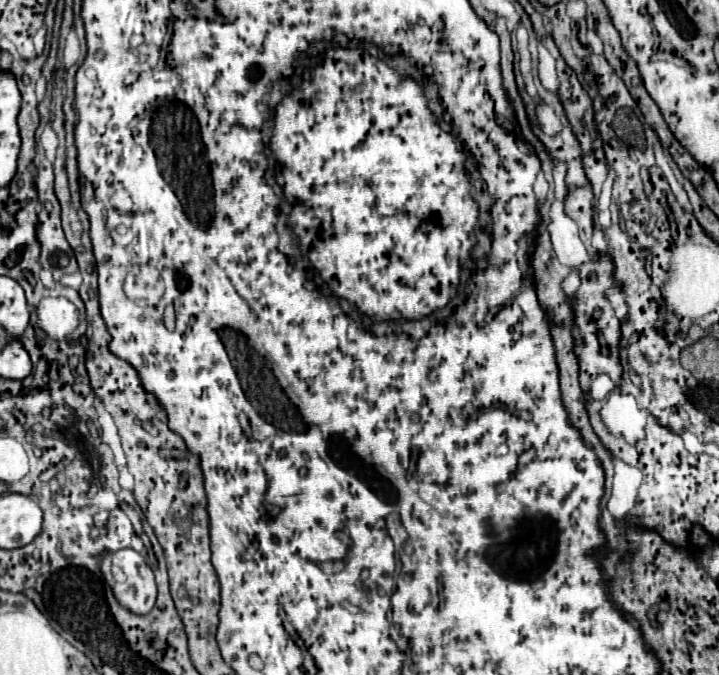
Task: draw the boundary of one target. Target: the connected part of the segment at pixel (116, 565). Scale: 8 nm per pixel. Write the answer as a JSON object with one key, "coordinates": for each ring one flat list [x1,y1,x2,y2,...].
{"coordinates":[[130,550,104,554,102,572,122,606,136,614,148,614,156,602,156,582,144,558]]}

